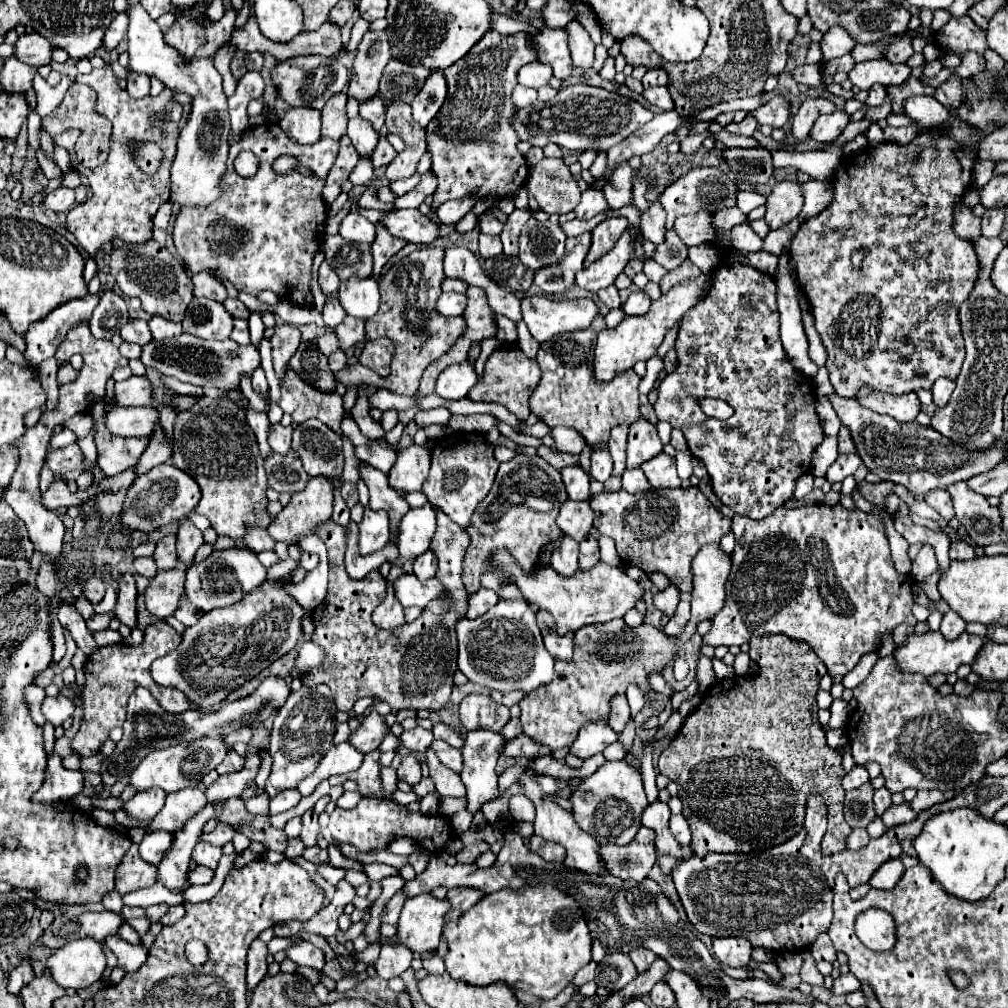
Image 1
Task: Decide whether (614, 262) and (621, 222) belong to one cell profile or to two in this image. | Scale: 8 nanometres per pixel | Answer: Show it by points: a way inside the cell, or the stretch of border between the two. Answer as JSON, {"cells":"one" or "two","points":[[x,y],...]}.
{"cells":"two","points":[[585,266],[591,265],[594,261],[601,259],[606,253],[612,251],[615,244],[618,243],[619,236],[622,236],[622,233],[630,226]]}

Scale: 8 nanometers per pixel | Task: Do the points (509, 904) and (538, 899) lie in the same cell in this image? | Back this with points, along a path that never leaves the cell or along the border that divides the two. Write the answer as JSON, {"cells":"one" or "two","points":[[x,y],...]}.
{"cells":"one","points":[[523,901]]}

